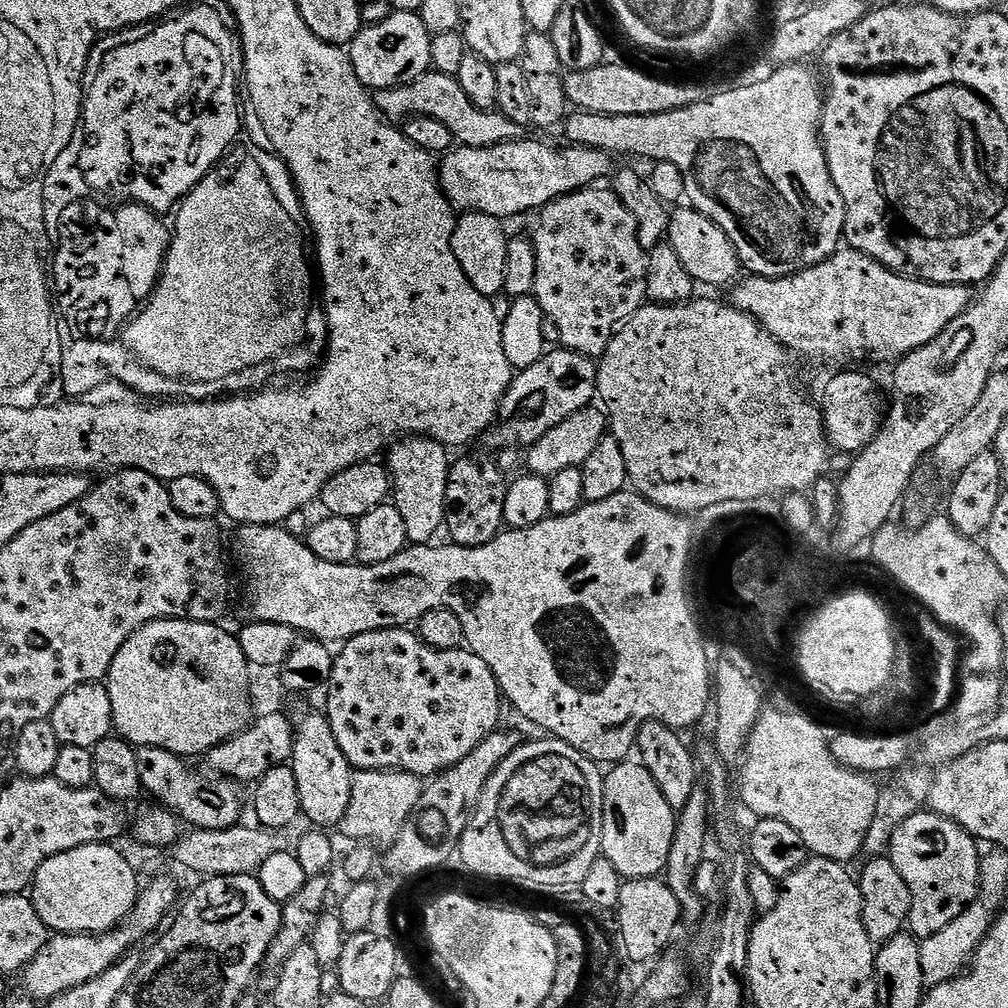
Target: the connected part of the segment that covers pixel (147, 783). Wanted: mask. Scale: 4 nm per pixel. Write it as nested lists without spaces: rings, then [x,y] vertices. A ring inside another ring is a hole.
[[[146,746],[136,748],[138,758],[138,778],[141,789],[149,792],[151,799],[158,805],[163,805],[179,817],[185,825],[202,830],[226,830],[237,827],[240,820],[239,783],[223,778],[213,778],[203,771],[195,772],[188,768],[187,759],[175,756],[165,748]]]

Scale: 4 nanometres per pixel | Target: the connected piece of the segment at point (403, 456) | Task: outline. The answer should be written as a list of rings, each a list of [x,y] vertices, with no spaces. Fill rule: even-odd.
[[[406,436],[387,449],[386,467],[392,478],[392,496],[402,522],[406,522],[409,545],[432,544],[445,527],[448,455],[449,449],[429,436]]]

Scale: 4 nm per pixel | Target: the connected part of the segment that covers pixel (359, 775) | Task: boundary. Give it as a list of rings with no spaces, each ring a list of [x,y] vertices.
[[[353,771],[350,806],[346,806],[346,815],[338,825],[338,832],[348,842],[367,842],[384,850],[391,848],[398,834],[402,834],[402,826],[406,826],[416,812],[424,786],[425,781],[421,777],[409,772]]]

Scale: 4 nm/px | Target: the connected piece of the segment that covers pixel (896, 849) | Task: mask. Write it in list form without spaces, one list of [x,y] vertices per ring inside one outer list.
[[[931,810],[916,812],[894,830],[887,855],[898,866],[898,874],[910,886],[910,914],[907,931],[921,941],[945,930],[954,918],[975,900],[979,892],[979,866],[982,857],[977,841],[964,828]]]

